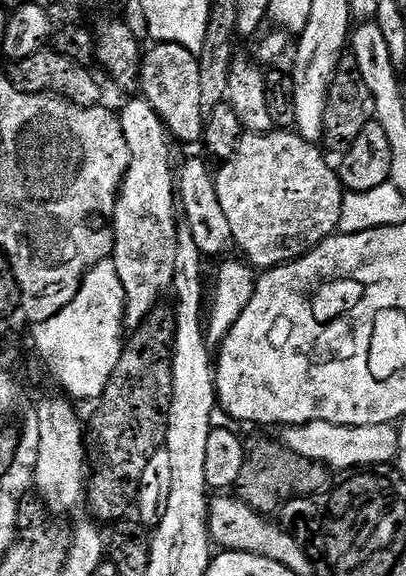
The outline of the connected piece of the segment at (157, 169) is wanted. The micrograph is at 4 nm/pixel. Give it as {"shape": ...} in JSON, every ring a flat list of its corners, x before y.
{"shape":[[141,96,136,98,119,110,121,131,129,149,129,167,111,215,111,257,123,284,125,325,129,328,140,326,148,314,158,309,160,302,157,301,173,289,179,225,179,210,175,205,175,166,173,170,173,158,169,155,170,135,151,103]]}

